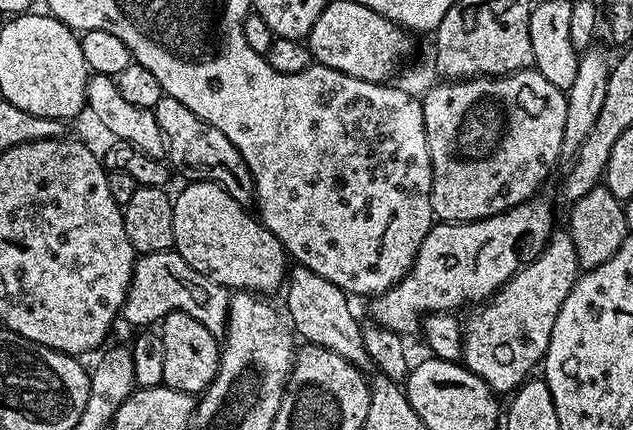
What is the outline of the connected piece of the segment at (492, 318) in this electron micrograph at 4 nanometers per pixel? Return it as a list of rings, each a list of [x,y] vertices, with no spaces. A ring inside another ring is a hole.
[[[554,231],[540,256],[522,266],[495,295],[473,310],[469,321],[464,321],[465,367],[483,378],[492,392],[509,394],[520,388],[530,379],[529,371],[544,361],[559,306],[571,294],[578,275],[575,243],[568,231]]]

